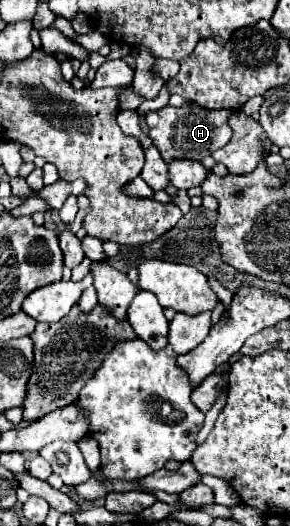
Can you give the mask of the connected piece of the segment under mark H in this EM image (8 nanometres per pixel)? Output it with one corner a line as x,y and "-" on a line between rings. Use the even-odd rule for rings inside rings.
184,104
180,108
176,106
164,106
160,110
146,114
148,124
148,136
152,138
152,144
160,150
162,160
202,160
216,152
216,148
224,148
228,144
228,138
232,138
232,128
228,128
228,116
230,110
208,110
200,108
198,104

